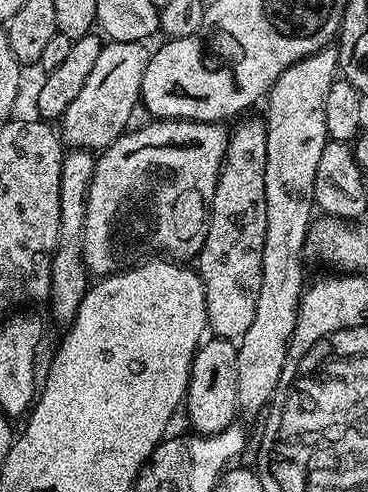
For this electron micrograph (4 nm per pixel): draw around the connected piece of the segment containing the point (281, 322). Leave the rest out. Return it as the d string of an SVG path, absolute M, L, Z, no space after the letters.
M325 47L286 67L266 98L266 243L262 247L262 291L258 291L254 323L238 341L238 399L244 411L263 410L280 387L296 313L306 288L304 261L300 256L304 249L306 253L308 229L314 220L314 181L323 148L330 140L326 131L326 95L337 73L337 50Z

